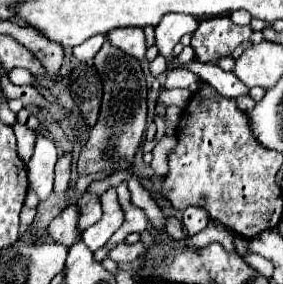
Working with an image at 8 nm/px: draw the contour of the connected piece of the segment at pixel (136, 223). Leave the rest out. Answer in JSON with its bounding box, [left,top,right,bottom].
[93,182,148,262]

